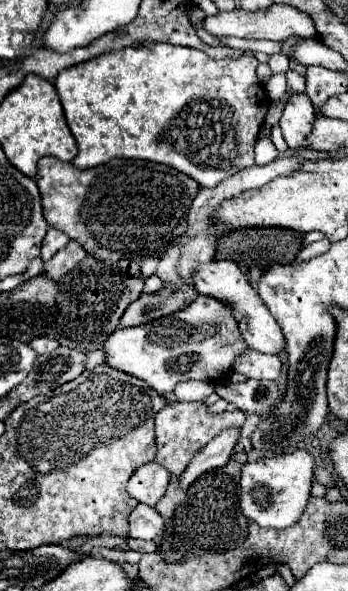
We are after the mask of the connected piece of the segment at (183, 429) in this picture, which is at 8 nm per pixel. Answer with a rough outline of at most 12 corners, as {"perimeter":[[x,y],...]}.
{"perimeter":[[168,403],[156,413],[154,461],[180,477],[242,411]]}

